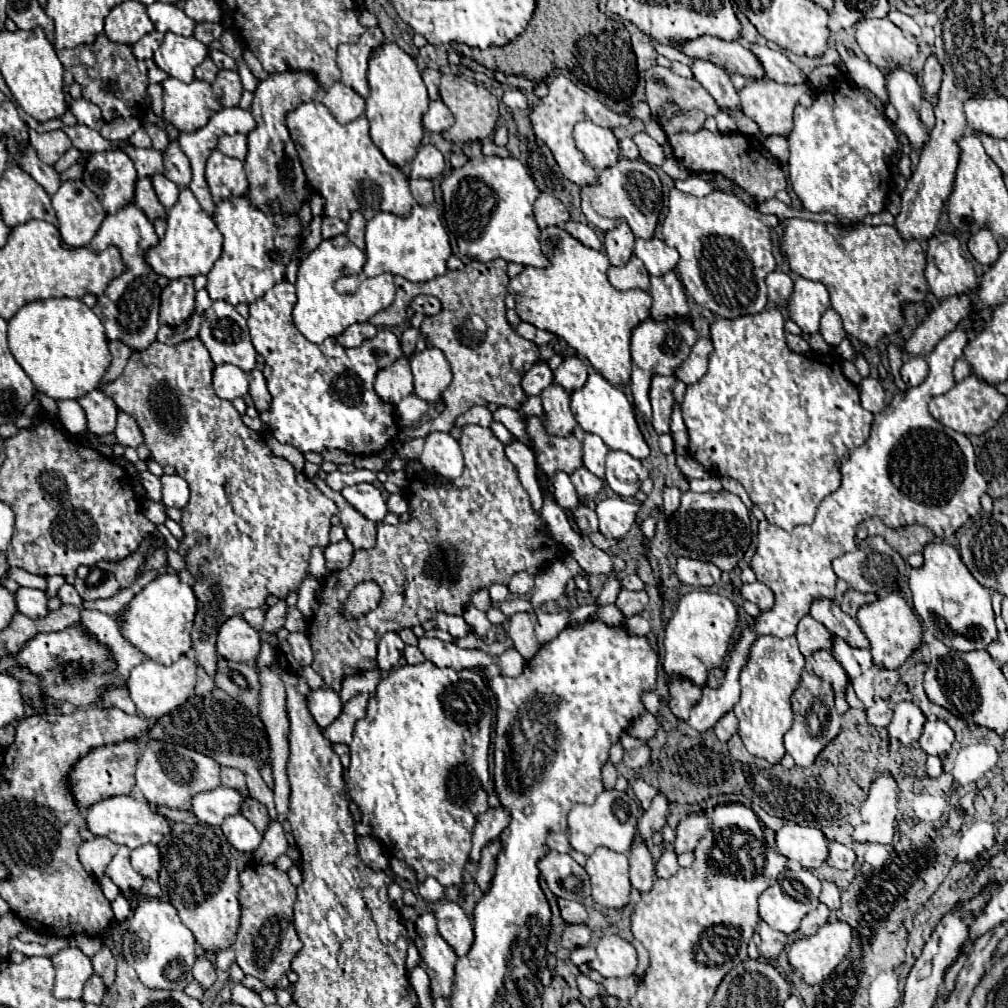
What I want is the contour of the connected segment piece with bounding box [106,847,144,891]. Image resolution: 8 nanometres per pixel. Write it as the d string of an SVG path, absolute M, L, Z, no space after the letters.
M128 847L118 849L118 853L110 861L110 865L106 867L106 875L120 887L120 891L126 891L126 889L138 891L144 885L144 877L140 873L136 873L130 865L130 849Z

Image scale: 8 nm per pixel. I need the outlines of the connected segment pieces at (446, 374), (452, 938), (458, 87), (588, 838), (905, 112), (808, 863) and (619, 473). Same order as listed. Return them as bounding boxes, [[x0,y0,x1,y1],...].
[[410,349,452,403],[436,901,472,957],[440,75,498,141],[568,789,638,855],[886,67,930,151],[776,823,828,869],[606,451,648,497]]

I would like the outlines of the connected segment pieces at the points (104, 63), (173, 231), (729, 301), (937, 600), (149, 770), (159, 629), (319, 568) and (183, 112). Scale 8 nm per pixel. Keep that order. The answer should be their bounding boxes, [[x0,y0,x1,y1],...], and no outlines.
[[58,35,148,121],[146,187,222,279],[662,187,778,319],[910,545,998,651],[136,741,220,811],[116,573,196,665],[310,547,328,583],[162,77,222,133]]

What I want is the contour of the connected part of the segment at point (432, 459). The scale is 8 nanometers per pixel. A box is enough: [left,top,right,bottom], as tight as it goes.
[420,433,464,479]

